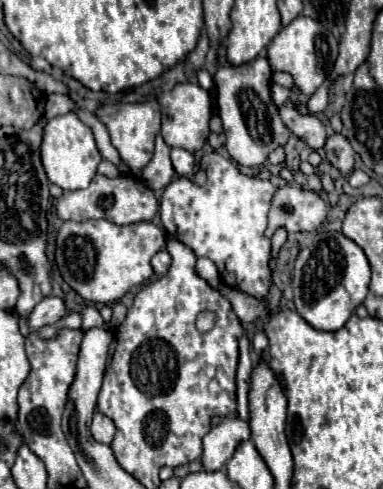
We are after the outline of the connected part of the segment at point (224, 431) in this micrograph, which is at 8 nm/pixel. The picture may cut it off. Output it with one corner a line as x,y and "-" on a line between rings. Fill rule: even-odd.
224,417
216,427
208,431
204,437
204,453
202,463
206,471
216,471
226,465
226,461
236,451
236,445
250,439
250,427
240,417

